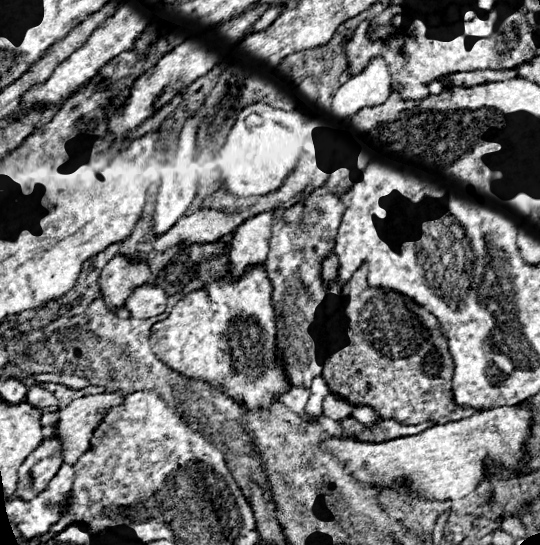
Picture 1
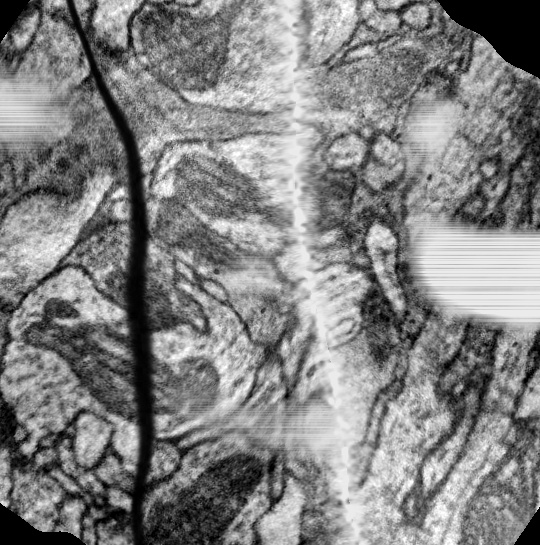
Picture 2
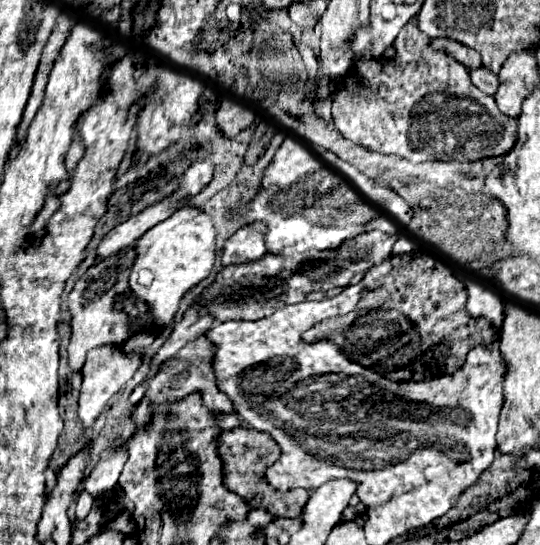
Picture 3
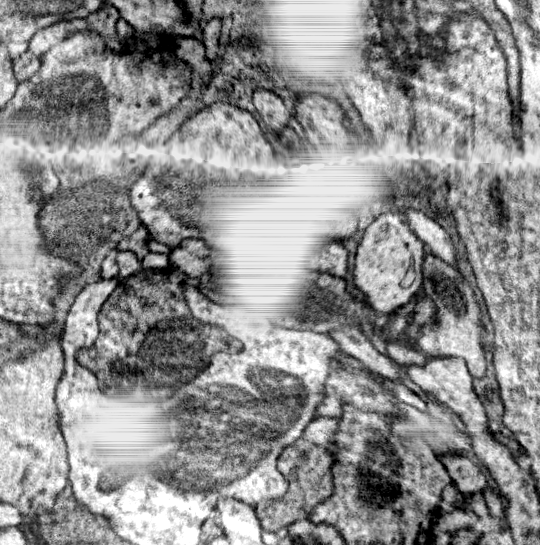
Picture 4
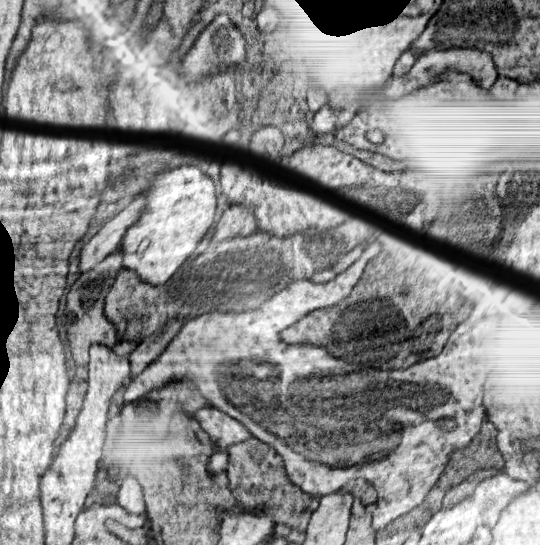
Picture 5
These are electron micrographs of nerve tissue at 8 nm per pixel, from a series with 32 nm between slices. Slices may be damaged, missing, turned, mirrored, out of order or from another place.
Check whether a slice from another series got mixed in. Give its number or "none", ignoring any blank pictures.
none

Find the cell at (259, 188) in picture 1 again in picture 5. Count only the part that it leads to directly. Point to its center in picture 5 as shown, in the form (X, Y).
(165, 235)

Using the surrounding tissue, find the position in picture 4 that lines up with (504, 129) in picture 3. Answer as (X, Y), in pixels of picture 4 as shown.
(7, 124)

